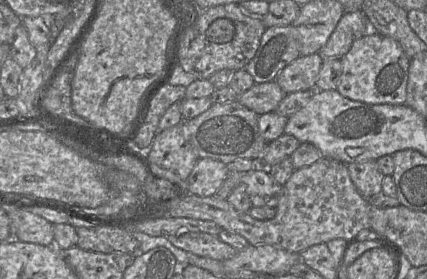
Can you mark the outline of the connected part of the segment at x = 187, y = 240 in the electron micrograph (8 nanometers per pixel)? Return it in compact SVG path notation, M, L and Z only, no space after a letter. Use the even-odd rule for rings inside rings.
M204 232L174 234L167 236L167 239L173 246L186 252L221 262L233 258L238 252L218 236Z

